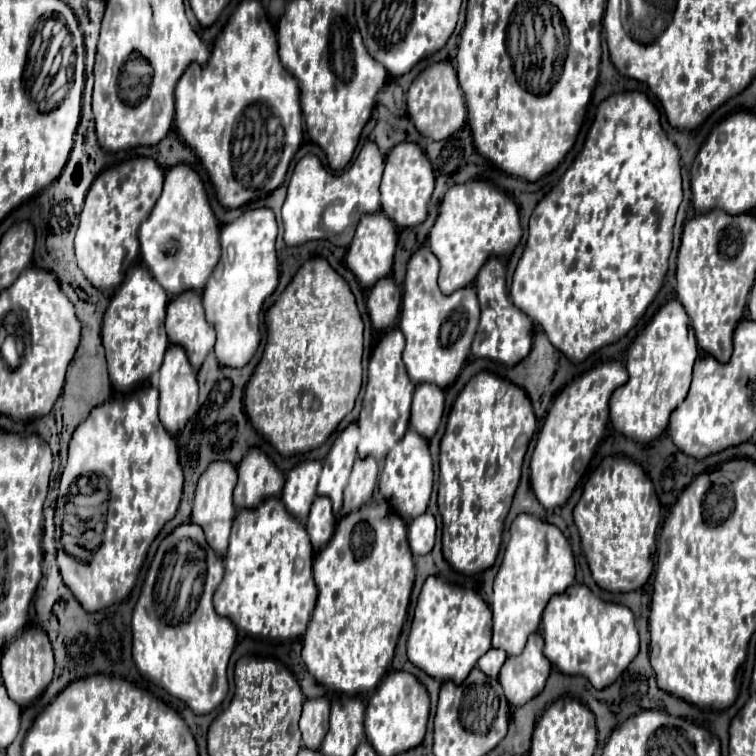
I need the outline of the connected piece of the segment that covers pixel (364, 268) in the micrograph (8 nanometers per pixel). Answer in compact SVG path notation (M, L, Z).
M381 213L361 217L355 237L353 237L347 257L345 257L347 267L353 271L353 275L357 277L361 287L371 289L379 279L391 275L395 245L397 245L397 229L395 229L395 225L391 225L391 221L387 221L387 217L383 217Z

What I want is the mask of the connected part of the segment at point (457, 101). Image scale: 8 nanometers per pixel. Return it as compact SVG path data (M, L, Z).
M435 63L419 73L407 91L407 113L417 131L431 141L443 141L463 127L467 119L465 97L451 63Z

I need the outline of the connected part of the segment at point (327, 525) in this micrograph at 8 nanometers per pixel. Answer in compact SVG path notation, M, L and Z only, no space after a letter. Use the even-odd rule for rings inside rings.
M317 497L307 519L307 533L311 537L313 549L323 549L333 537L337 519L331 511L331 501L327 497Z

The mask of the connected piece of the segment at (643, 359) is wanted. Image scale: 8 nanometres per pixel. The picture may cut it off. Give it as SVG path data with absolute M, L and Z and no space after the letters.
M669 301L627 351L629 381L613 393L609 403L613 429L637 443L651 443L661 437L667 431L671 413L687 397L697 357L697 341L687 313L679 301Z

